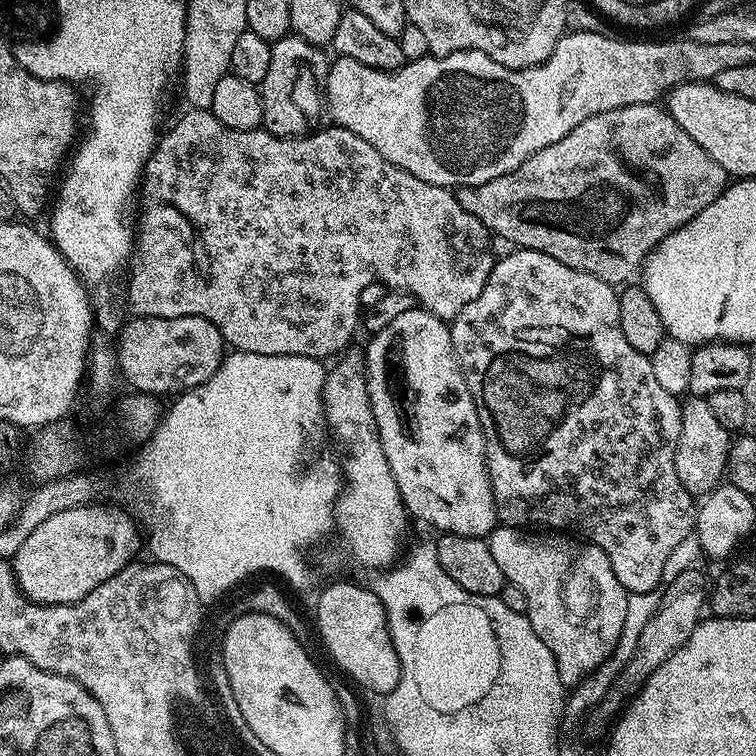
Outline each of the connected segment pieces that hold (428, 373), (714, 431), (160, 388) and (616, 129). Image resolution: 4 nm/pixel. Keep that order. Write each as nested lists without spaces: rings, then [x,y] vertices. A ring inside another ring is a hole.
[[[417,306],[406,314],[401,314],[394,322],[386,326],[381,332],[373,335],[368,341],[368,352],[366,351],[366,379],[368,381],[368,397],[372,413],[376,419],[376,429],[380,435],[382,448],[386,454],[386,460],[390,462],[390,472],[394,474],[394,482],[398,482],[398,490],[405,508],[408,509],[409,517],[425,520],[437,528],[437,533],[462,534],[463,536],[478,536],[487,538],[498,526],[496,514],[496,503],[492,493],[492,483],[488,477],[488,460],[484,457],[484,431],[478,418],[478,410],[470,390],[466,386],[464,371],[456,361],[456,351],[452,345],[452,329],[445,321],[440,320],[434,314],[425,312]]]
[[[689,395],[683,401],[680,413],[682,434],[674,450],[674,470],[678,470],[678,482],[686,486],[692,497],[703,498],[725,479],[728,471],[728,451],[733,437],[726,430],[726,426],[717,422],[705,397]]]
[[[136,316],[132,321],[121,327],[120,341],[114,344],[116,363],[121,377],[124,376],[133,384],[135,391],[140,394],[147,394],[157,398],[164,398],[167,392],[179,394],[189,392],[191,388],[198,387],[202,382],[206,382],[220,369],[221,362],[226,355],[226,345],[218,326],[206,322],[206,318],[150,318],[149,316]]]
[[[654,103],[622,106],[609,112],[594,114],[590,118],[586,118],[586,122],[574,126],[574,130],[570,130],[570,134],[566,134],[566,138],[558,138],[558,142],[554,142],[550,146],[538,150],[530,158],[526,158],[526,162],[522,162],[522,166],[510,170],[510,174],[502,174],[502,178],[482,182],[473,188],[459,189],[456,192],[456,197],[462,210],[466,210],[466,214],[474,214],[474,218],[478,218],[478,222],[485,224],[488,231],[499,239],[501,236],[502,239],[509,240],[516,248],[529,248],[530,250],[538,250],[542,254],[550,254],[550,258],[558,258],[558,262],[562,262],[574,270],[594,274],[594,278],[602,278],[602,282],[620,286],[628,282],[623,282],[623,280],[628,280],[635,272],[637,275],[641,271],[644,261],[648,259],[648,254],[654,251],[670,233],[681,228],[686,222],[690,222],[690,218],[694,218],[702,210],[706,210],[706,206],[710,206],[710,202],[714,202],[714,198],[718,198],[724,193],[724,189],[728,187],[729,183],[730,177],[722,170],[722,166],[718,166],[718,162],[714,162],[714,158],[710,158],[710,154],[706,154],[706,150],[702,150],[702,146],[698,146],[698,142],[694,142],[694,138],[690,138],[690,134],[686,134],[686,130],[682,130],[682,126],[678,126],[678,122],[674,122],[674,118],[667,110],[659,103]]]

